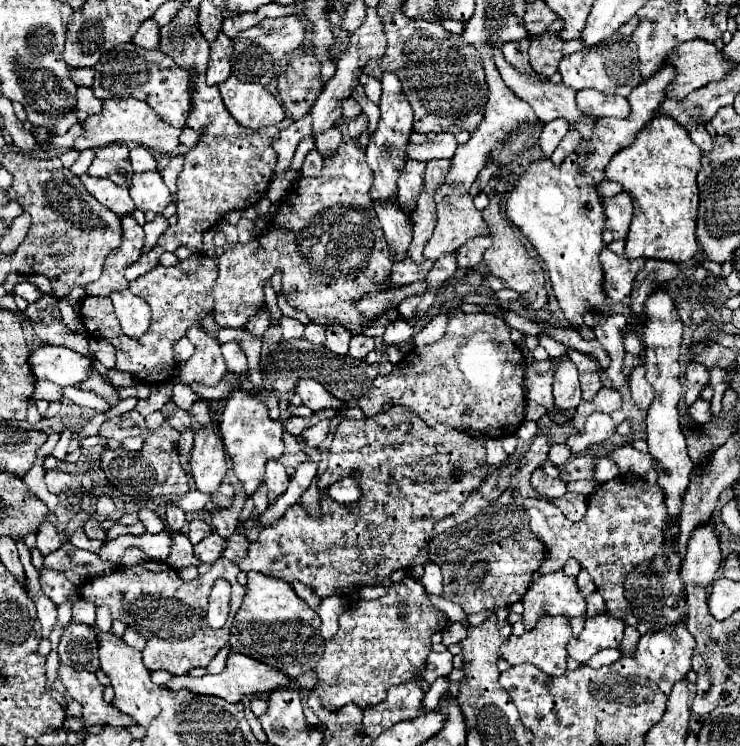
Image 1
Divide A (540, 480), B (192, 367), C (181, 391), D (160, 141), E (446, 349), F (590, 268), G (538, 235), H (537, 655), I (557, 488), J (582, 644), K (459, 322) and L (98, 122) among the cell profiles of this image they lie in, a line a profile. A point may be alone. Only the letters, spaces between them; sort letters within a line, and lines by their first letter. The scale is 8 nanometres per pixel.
A I
B
C
D L
E K
F G
H
J

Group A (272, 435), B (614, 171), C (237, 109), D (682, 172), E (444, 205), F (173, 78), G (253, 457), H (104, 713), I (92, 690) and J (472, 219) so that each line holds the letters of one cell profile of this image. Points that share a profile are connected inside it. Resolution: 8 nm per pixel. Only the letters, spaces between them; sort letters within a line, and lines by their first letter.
A G
B D
C
E J
F
H I

